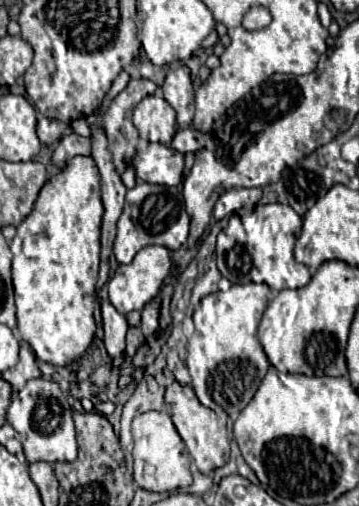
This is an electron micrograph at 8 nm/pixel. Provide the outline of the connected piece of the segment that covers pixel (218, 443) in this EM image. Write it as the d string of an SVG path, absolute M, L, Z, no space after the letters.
M178 382L168 386L166 388L166 410L172 418L178 434L182 436L194 464L198 466L198 470L202 474L212 474L216 468L222 468L228 462L230 440L228 440L226 426L218 422L218 416L214 414L214 410L208 410L206 406L200 406L200 400L196 398L196 394L190 386L180 386Z

